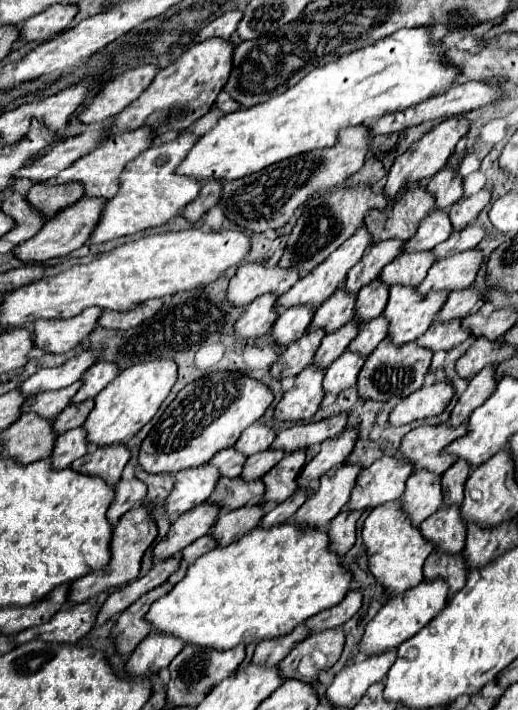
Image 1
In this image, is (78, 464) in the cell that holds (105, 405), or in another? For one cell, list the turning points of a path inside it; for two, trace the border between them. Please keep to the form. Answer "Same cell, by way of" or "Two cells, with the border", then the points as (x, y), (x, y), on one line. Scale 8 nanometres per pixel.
Two cells, with the border (91, 449), (95, 448), (96, 446), (113, 445), (113, 443), (122, 443), (124, 441), (127, 441)

